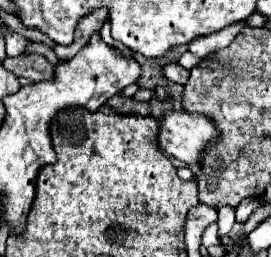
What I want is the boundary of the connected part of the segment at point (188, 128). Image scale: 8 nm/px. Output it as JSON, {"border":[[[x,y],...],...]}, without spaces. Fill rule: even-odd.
{"border":[[[166,112],[160,122],[158,146],[172,158],[186,164],[196,164],[200,152],[216,136],[210,118],[192,112]]]}

